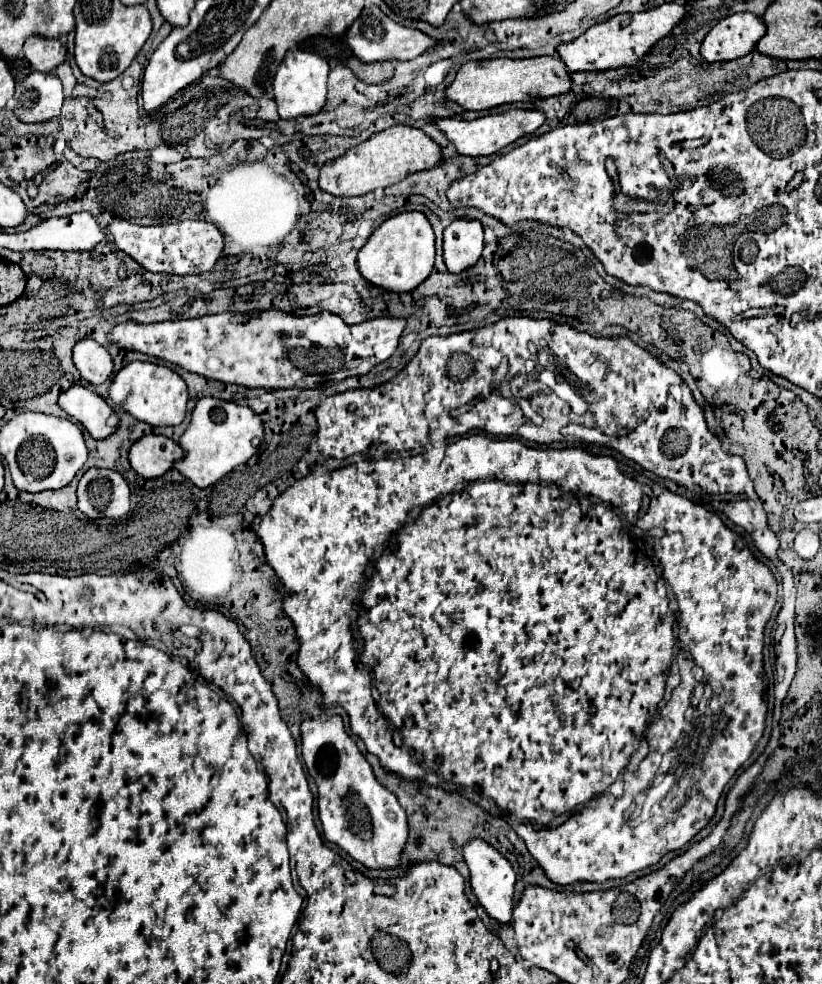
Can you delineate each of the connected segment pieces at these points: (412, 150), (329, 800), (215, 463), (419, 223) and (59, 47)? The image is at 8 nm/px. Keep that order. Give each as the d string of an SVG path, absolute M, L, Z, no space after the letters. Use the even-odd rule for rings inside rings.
M390 126L382 132L372 134L362 144L348 148L342 156L336 160L324 162L320 166L320 178L318 184L324 192L332 196L362 196L366 192L374 192L378 188L388 188L400 180L404 180L408 174L428 170L440 162L440 146L432 142L422 130L412 126Z
M302 714L302 758L308 774L318 786L318 816L328 842L338 844L354 860L368 868L392 868L400 862L402 846L408 838L406 812L396 796L372 774L370 764L346 734L340 716L312 718Z
M204 396L196 402L196 408L192 410L192 422L178 440L186 456L174 462L174 468L194 486L208 488L230 474L236 466L250 460L256 454L262 438L262 420L248 406Z
M400 212L382 222L358 252L360 274L390 292L408 292L422 284L434 268L434 232L422 212Z
M30 36L23 45L24 59L30 67L39 72L54 70L66 60L66 46L56 38Z

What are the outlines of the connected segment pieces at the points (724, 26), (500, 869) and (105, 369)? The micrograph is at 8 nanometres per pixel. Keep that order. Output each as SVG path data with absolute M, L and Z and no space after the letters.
M750 12L732 14L712 26L702 40L700 56L706 62L722 62L746 56L750 50L754 50L764 32L766 26L758 16Z
M472 838L470 842L464 842L462 846L464 852L464 862L470 870L470 886L474 896L478 898L478 904L488 912L488 916L492 916L494 920L506 924L512 918L512 908L514 908L514 882L516 882L516 874L510 866L510 862L498 854L498 850L494 850L490 844L482 842L482 838Z
M82 338L72 348L72 360L80 376L90 384L98 386L112 376L112 356L110 352L90 338Z

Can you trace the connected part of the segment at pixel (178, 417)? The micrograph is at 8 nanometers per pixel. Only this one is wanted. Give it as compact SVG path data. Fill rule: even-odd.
M152 362L126 364L112 378L108 396L118 408L126 410L130 416L134 416L140 422L146 422L150 426L176 426L186 416L186 402L188 402L186 384L174 370L170 370L162 364L152 364Z

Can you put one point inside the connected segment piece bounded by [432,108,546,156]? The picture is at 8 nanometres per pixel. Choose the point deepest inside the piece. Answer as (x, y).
(480, 137)

